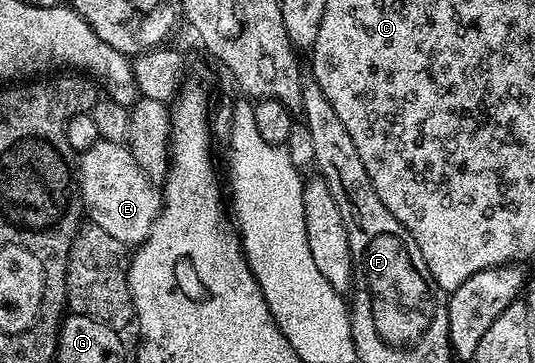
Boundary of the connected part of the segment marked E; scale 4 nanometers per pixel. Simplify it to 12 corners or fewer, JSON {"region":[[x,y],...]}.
{"region":[[123,143],[80,153],[84,213],[137,247],[162,189]]}

